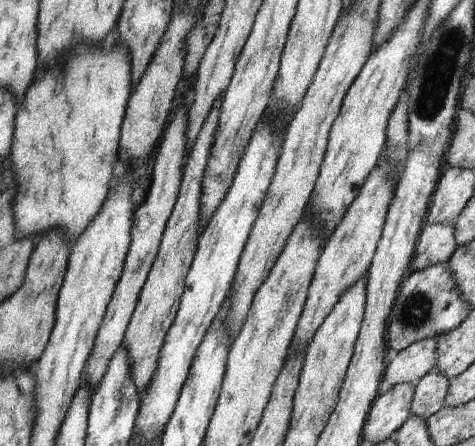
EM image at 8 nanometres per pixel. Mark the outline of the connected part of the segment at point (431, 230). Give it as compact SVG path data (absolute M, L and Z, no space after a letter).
M424 224L416 241L410 270L421 271L435 264L447 263L457 248L453 225Z

